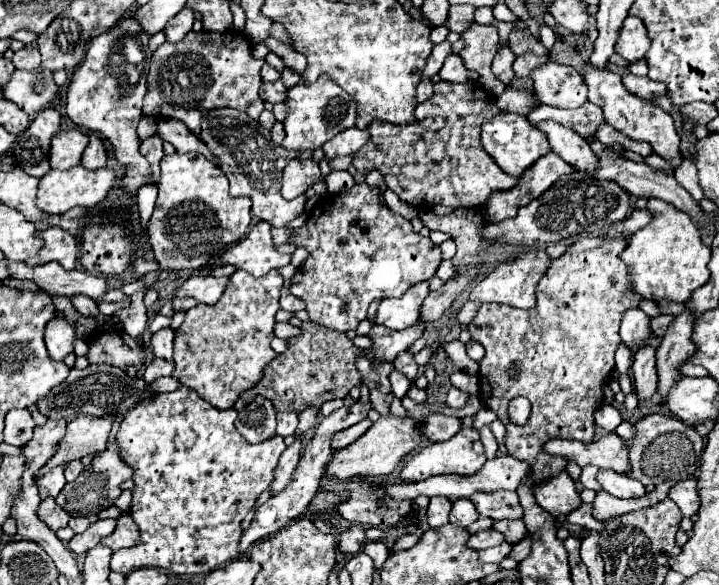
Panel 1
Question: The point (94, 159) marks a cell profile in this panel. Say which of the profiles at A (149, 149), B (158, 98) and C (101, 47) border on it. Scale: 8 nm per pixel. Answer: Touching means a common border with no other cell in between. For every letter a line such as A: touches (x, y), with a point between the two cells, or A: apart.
A: apart
B: apart
C: touches (98, 134)

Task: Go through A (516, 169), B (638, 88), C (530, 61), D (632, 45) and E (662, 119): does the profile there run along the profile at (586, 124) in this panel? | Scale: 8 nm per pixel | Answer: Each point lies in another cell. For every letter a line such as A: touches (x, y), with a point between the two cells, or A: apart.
A: touches (529, 122)
B: apart
C: apart
D: apart
E: touches (599, 107)

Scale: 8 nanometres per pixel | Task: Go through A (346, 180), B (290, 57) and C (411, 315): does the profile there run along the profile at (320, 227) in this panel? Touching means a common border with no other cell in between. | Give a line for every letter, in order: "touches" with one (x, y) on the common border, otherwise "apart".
A: touches (341, 191)
B: apart
C: touches (406, 291)

